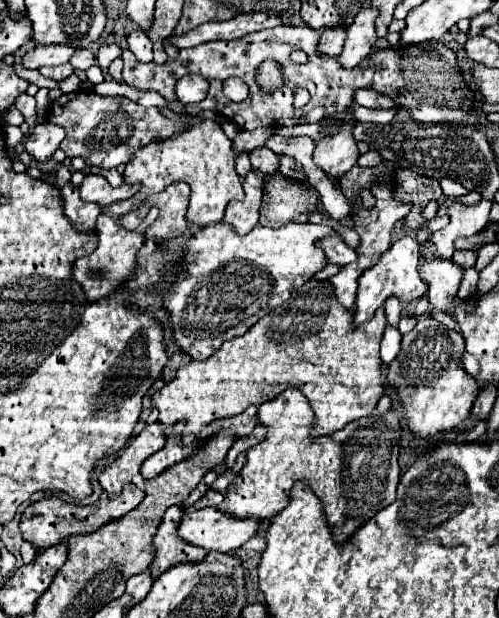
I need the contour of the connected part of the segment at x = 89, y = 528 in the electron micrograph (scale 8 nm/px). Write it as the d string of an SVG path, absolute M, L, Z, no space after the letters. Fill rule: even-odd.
M125 484L123 492L115 500L107 498L107 502L97 502L87 508L77 508L75 504L67 504L59 498L43 498L25 508L19 528L27 542L31 542L37 550L45 550L45 548L61 544L65 538L69 538L73 534L91 534L91 532L99 530L103 524L117 520L117 518L125 516L127 512L131 512L133 508L137 508L143 498L145 498L145 492L139 490L135 484Z

